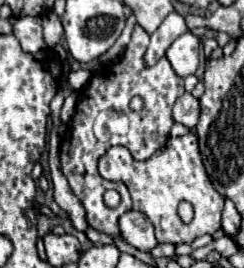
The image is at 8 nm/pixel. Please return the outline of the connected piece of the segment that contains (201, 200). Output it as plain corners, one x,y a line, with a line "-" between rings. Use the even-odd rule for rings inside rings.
188,131
182,137
168,139
154,157
146,161
134,161
130,151
124,147
110,147
100,159
100,175
110,181
124,181
132,195
132,209
142,211
156,229
158,243
192,243
196,237
212,235
220,229
220,213
224,207
224,197
210,185
202,157
198,151
198,137
-
186,199
194,207
194,219
190,225
182,223
176,209
178,203

